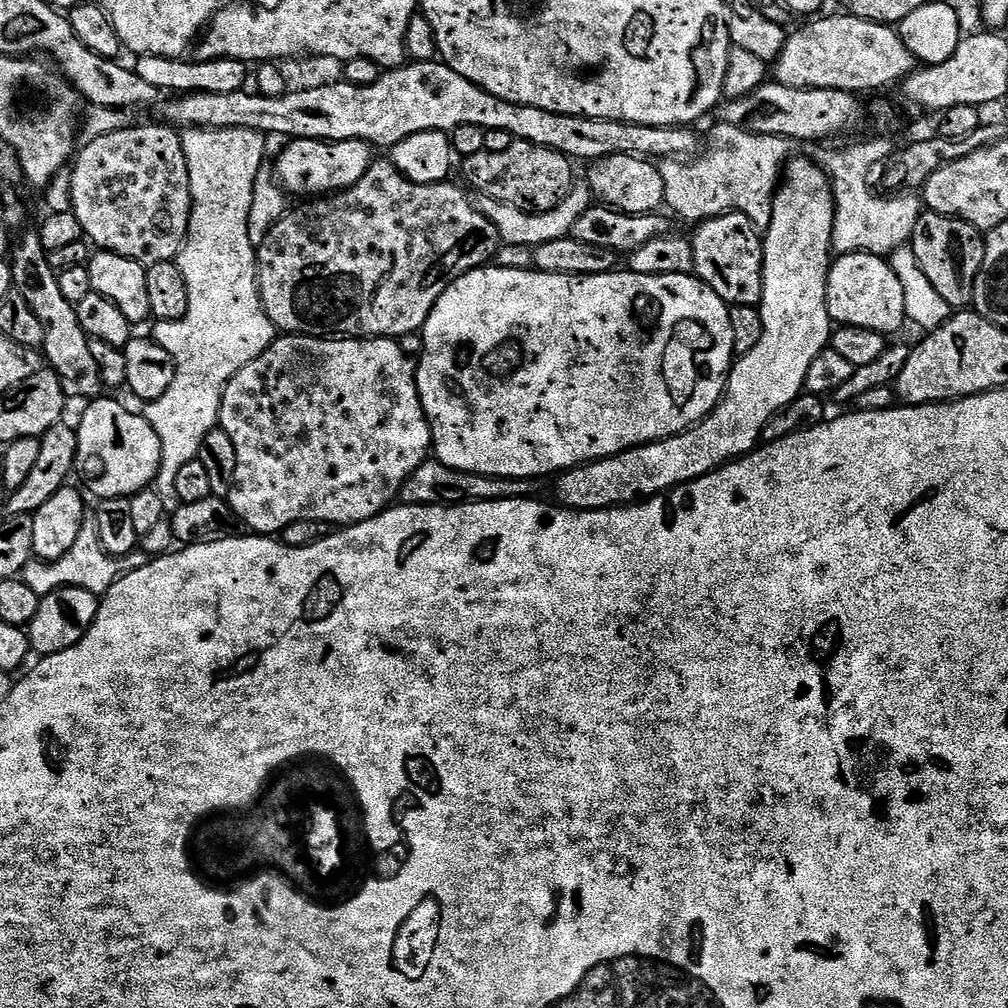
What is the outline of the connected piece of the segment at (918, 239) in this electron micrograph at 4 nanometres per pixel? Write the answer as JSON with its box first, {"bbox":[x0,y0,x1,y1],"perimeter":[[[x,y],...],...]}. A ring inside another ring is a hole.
{"bbox":[910,210,985,310],"perimeter":[[[924,210],[918,222],[914,222],[910,246],[918,258],[918,266],[922,266],[926,279],[934,286],[934,290],[938,290],[938,294],[942,294],[942,298],[946,298],[946,302],[950,302],[953,310],[964,310],[972,304],[974,286],[984,261],[985,239],[981,229],[946,214]]]}

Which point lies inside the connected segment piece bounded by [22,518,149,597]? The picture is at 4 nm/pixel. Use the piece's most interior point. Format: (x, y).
(87, 565)

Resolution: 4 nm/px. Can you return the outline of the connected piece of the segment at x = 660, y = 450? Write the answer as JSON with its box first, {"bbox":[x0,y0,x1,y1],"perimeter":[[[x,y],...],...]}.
{"bbox":[555,156,836,512],"perimeter":[[[804,156],[798,157],[797,160],[796,157],[789,159],[782,173],[782,183],[777,187],[776,196],[772,199],[770,226],[762,236],[764,242],[764,285],[762,286],[762,298],[758,305],[762,314],[762,342],[758,342],[758,346],[754,346],[754,350],[750,350],[750,354],[739,357],[733,363],[732,369],[728,371],[728,383],[724,385],[724,394],[720,398],[720,403],[713,408],[710,415],[704,417],[699,424],[689,428],[687,432],[681,432],[678,436],[668,436],[664,440],[656,440],[652,444],[642,444],[639,448],[631,448],[629,452],[619,452],[616,456],[608,456],[604,460],[593,460],[590,464],[581,464],[578,468],[569,468],[567,472],[559,473],[555,477],[557,496],[555,499],[563,507],[574,508],[577,512],[589,512],[600,508],[627,506],[643,501],[645,498],[666,494],[671,488],[676,488],[680,484],[688,484],[692,480],[710,474],[715,468],[722,468],[726,464],[731,464],[733,460],[739,460],[741,456],[747,456],[761,443],[760,435],[766,426],[766,422],[770,422],[770,418],[774,418],[774,414],[782,411],[787,404],[794,402],[794,398],[801,396],[804,392],[806,373],[810,370],[810,362],[814,362],[814,358],[818,358],[820,351],[829,347],[834,325],[826,306],[826,290],[828,289],[828,270],[832,267],[834,259],[832,235],[834,234],[835,221],[836,199],[832,193],[832,181],[828,179],[828,173],[820,167],[815,159],[807,160]]]}

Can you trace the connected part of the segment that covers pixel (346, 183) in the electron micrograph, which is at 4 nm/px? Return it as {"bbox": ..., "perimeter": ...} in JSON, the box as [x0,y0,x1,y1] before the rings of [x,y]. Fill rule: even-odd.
{"bbox":[274,140,374,198],"perimeter":[[[293,140],[287,146],[280,161],[275,161],[274,171],[281,181],[296,180],[296,192],[304,196],[300,198],[319,198],[354,186],[374,159],[373,149],[363,140]]]}

